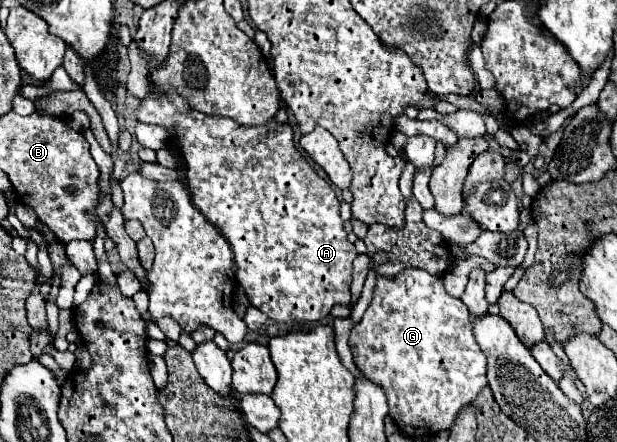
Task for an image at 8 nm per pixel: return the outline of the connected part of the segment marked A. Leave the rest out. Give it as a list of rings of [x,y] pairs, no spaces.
[[[151,89],[137,109],[141,123],[175,127],[177,143],[187,165],[187,187],[195,207],[213,223],[229,241],[235,261],[235,279],[247,291],[253,307],[261,309],[273,321],[319,321],[329,315],[333,305],[351,301],[351,263],[357,257],[355,245],[349,243],[347,231],[339,217],[339,199],[331,185],[297,153],[289,125],[277,127],[273,121],[265,127],[245,127],[233,119],[203,115],[189,109],[177,95],[163,95]]]

